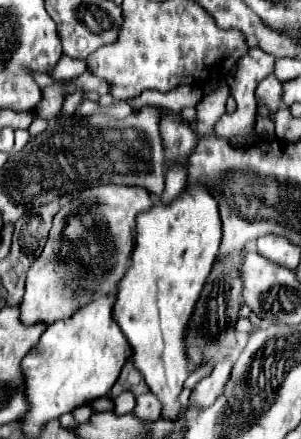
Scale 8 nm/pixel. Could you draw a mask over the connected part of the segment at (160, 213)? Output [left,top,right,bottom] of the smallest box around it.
[113,183,221,417]

